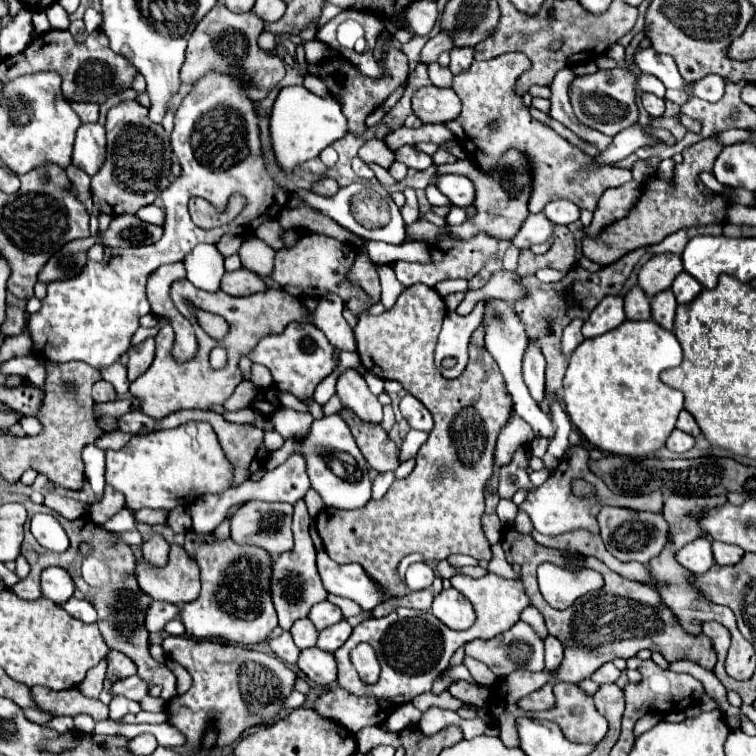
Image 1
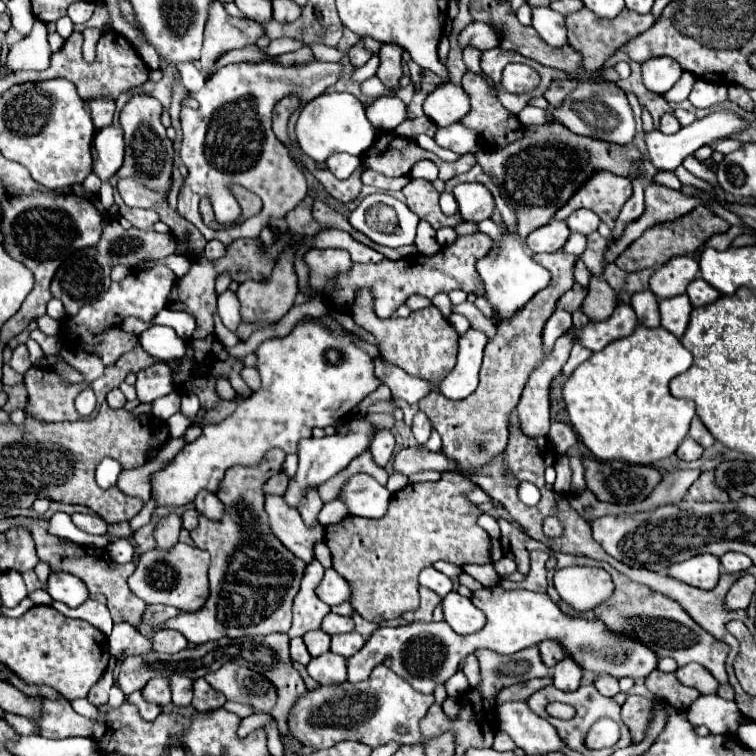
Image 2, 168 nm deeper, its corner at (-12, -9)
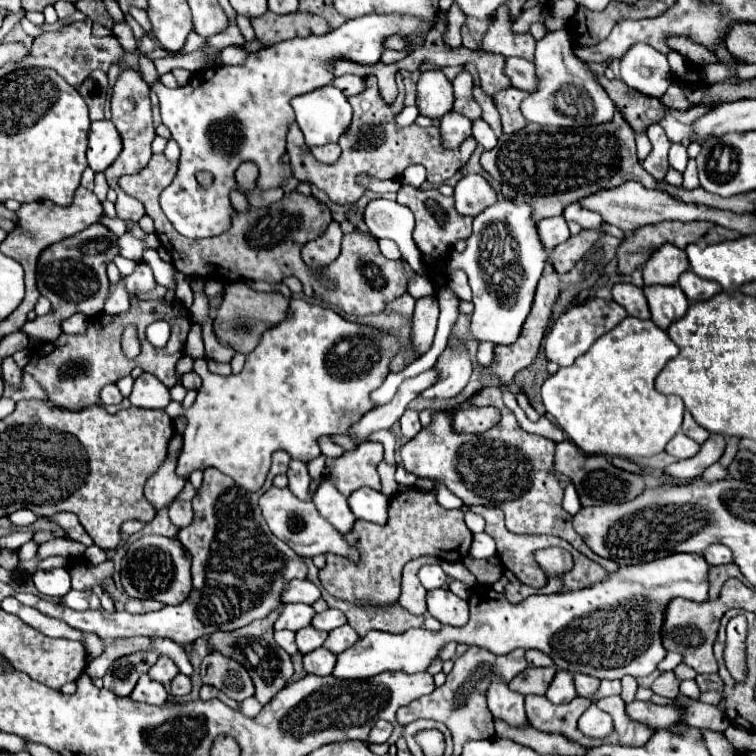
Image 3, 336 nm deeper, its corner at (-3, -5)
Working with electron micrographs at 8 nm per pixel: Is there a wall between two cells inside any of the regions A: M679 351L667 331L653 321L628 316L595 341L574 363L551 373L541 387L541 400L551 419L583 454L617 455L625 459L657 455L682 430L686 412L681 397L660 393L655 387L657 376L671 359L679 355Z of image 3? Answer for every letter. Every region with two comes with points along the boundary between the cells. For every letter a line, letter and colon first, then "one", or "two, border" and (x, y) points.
A: one

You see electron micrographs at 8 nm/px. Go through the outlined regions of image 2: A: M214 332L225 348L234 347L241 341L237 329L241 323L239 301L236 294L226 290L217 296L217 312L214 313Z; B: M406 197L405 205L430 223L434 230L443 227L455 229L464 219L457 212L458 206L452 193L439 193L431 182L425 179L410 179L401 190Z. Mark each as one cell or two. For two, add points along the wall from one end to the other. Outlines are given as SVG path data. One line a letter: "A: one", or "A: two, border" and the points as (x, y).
A: two, border (217, 312), (221, 322), (236, 334)
B: two, border (441, 194), (438, 199), (440, 209), (449, 215), (456, 212)

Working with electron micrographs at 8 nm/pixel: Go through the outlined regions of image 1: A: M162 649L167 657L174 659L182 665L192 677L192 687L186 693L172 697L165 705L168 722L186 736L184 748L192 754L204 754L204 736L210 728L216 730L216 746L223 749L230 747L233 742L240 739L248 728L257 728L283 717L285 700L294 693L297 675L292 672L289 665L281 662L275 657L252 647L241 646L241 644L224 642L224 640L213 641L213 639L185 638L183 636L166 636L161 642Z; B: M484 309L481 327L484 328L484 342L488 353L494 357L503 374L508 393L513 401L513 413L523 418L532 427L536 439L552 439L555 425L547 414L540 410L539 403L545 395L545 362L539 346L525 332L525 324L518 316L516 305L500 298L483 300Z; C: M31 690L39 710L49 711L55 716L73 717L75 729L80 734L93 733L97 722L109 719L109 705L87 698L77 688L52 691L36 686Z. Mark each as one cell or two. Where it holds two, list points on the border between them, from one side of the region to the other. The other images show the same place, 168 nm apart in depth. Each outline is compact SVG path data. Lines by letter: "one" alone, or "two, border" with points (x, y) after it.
A: one
B: two, border (530, 340), (524, 350), (521, 373), (523, 382), (530, 395), (538, 403)
C: two, border (72, 716), (78, 713), (87, 713), (96, 722)

